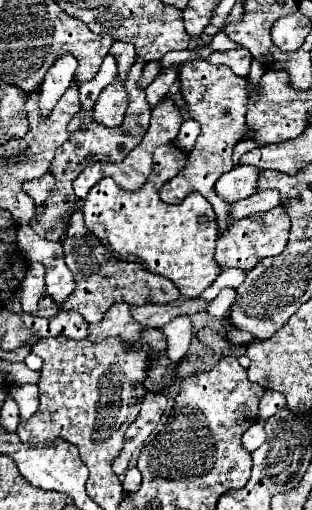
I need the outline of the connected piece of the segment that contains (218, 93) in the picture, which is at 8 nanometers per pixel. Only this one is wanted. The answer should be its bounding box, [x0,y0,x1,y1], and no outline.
[160,60,248,232]

